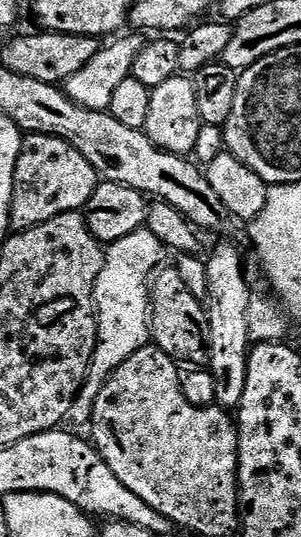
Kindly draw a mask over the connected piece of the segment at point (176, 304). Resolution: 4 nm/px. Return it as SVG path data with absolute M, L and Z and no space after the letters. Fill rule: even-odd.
M175 267L162 268L151 281L151 341L182 366L208 366L211 359L211 327L202 298L191 295Z

